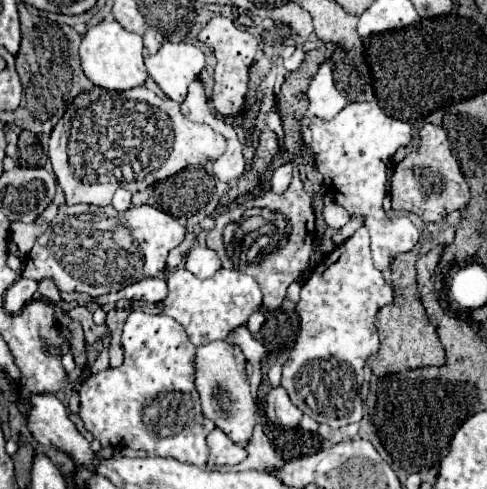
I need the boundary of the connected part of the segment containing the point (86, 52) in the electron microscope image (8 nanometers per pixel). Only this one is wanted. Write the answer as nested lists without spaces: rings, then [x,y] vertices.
[[[114,17],[102,19],[98,25],[90,27],[82,35],[82,45],[80,45],[80,61],[86,77],[104,89],[116,89],[116,91],[126,91],[138,85],[144,85],[148,79],[146,67],[144,67],[144,43],[140,35],[124,31]]]

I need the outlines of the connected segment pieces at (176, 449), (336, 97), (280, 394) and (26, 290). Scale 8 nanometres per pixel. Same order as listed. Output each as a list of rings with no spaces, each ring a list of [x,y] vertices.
[[[138,309],[132,311],[124,323],[122,347],[126,351],[126,359],[120,367],[104,369],[82,383],[78,415],[84,421],[84,427],[100,441],[102,447],[130,447],[154,457],[174,457],[186,463],[206,465],[206,435],[214,429],[214,423],[206,419],[200,409],[200,399],[192,379],[194,345],[190,343],[184,327],[180,327],[172,317],[148,315]]]
[[[322,63],[318,73],[314,75],[310,89],[308,89],[308,111],[320,119],[332,119],[334,115],[338,115],[344,105],[348,103],[334,87],[334,79],[332,79],[332,67],[330,63]]]
[[[280,385],[280,387],[274,387],[274,389],[268,391],[266,417],[278,427],[292,429],[292,427],[296,427],[300,423],[302,411],[290,401],[286,389]]]
[[[20,279],[16,281],[8,291],[6,291],[6,309],[8,311],[20,311],[20,307],[24,307],[32,295],[38,291],[38,283],[32,279]]]

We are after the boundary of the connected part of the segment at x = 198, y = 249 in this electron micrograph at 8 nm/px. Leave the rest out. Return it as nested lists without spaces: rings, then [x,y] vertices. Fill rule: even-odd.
[[[194,245],[188,255],[186,255],[186,269],[196,275],[198,279],[206,279],[206,277],[212,277],[218,269],[220,269],[220,259],[218,255],[208,249],[208,247],[202,247],[202,245]]]

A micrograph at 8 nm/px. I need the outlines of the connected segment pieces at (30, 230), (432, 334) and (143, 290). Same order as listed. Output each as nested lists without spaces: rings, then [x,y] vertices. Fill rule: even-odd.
[[[50,203],[50,205],[44,209],[44,213],[38,215],[38,219],[36,219],[34,223],[14,221],[14,223],[10,225],[12,241],[18,245],[18,249],[20,249],[22,255],[26,255],[26,253],[32,249],[36,237],[46,231],[46,227],[50,225],[50,221],[56,217],[56,211],[58,211],[58,207],[56,207],[54,203]]]
[[[416,247],[412,253],[398,255],[392,261],[392,287],[394,287],[394,301],[378,311],[378,335],[380,335],[380,349],[370,361],[370,369],[376,375],[388,375],[396,371],[408,371],[408,369],[418,369],[426,365],[444,365],[444,347],[438,341],[434,325],[428,321],[428,315],[420,303],[418,289],[416,289],[416,271],[414,263],[418,259],[418,249]]]
[[[152,277],[136,281],[118,293],[110,293],[98,298],[92,298],[92,302],[98,305],[113,304],[124,301],[146,301],[146,303],[162,303],[168,295],[168,285],[164,277]]]

